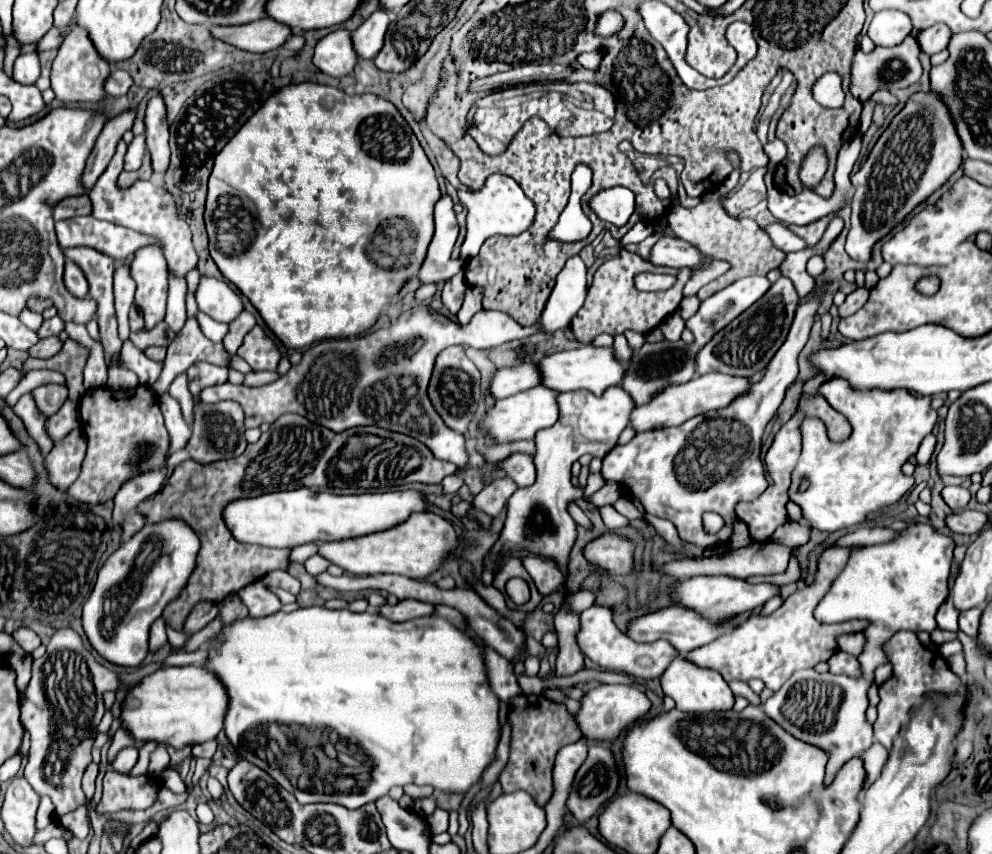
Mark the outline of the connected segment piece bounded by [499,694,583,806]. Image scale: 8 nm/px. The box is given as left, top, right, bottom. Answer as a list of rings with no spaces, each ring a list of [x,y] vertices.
[[[521,694],[515,700],[511,700],[509,720],[513,726],[511,758],[505,770],[501,772],[499,782],[503,786],[503,792],[525,790],[537,800],[537,804],[543,806],[551,798],[551,792],[553,792],[551,770],[553,770],[555,754],[563,746],[581,740],[583,732],[577,720],[567,712],[563,704],[557,704],[557,702],[547,700],[545,696],[533,696],[533,694]]]

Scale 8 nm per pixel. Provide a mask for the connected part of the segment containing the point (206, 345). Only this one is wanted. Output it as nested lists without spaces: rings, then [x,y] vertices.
[[[195,316],[187,318],[181,332],[175,336],[175,340],[167,348],[165,368],[159,376],[159,380],[151,386],[157,396],[161,396],[175,376],[185,372],[195,362],[211,362],[217,366],[227,366],[229,354],[223,348],[223,344],[215,344],[199,328],[199,322]]]

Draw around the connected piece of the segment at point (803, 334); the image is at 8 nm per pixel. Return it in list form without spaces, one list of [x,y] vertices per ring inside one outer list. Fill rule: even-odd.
[[[811,298],[811,300],[807,300],[805,304],[801,304],[797,308],[797,314],[795,314],[795,320],[793,320],[793,326],[789,330],[789,336],[787,336],[785,344],[777,350],[775,358],[769,362],[767,374],[763,376],[763,380],[755,382],[745,396],[739,396],[737,400],[733,400],[733,404],[729,404],[727,408],[721,408],[717,412],[707,412],[707,414],[689,418],[681,426],[669,426],[669,428],[639,432],[631,442],[627,442],[623,446],[615,446],[603,458],[603,468],[601,468],[603,478],[615,480],[625,492],[637,496],[643,502],[643,506],[649,514],[671,520],[683,540],[693,542],[697,546],[725,544],[731,536],[731,526],[729,524],[731,524],[731,518],[735,516],[735,504],[739,500],[755,500],[769,486],[769,482],[765,478],[763,462],[759,458],[761,434],[763,434],[765,424],[775,416],[775,412],[777,412],[777,408],[779,408],[779,404],[785,396],[787,386],[799,374],[797,356],[799,356],[799,352],[803,350],[803,346],[809,338],[809,332],[811,332],[815,314],[819,310],[819,304],[821,304],[819,298]],[[705,512],[719,512],[727,520],[727,526],[723,530],[719,530],[717,534],[705,532],[703,520],[701,520]]]

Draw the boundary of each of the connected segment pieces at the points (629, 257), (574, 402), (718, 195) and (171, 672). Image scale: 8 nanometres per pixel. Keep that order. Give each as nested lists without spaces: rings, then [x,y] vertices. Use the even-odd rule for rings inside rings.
[[[623,250],[621,256],[609,258],[605,260],[593,278],[593,284],[587,292],[585,304],[583,308],[575,314],[575,318],[571,320],[571,330],[575,334],[575,340],[581,344],[589,344],[595,340],[595,336],[607,332],[611,336],[615,334],[623,334],[625,330],[635,330],[635,332],[649,332],[655,326],[661,324],[661,320],[665,320],[669,314],[675,312],[677,304],[683,298],[683,286],[687,282],[687,270],[669,270],[663,266],[655,266],[649,260],[643,260],[639,254],[635,252],[627,252]],[[639,272],[677,272],[677,282],[669,288],[669,290],[661,290],[661,292],[639,292],[633,284],[635,274]]]
[[[619,388],[605,390],[605,396],[597,398],[591,392],[565,392],[559,396],[561,416],[559,420],[541,432],[537,432],[537,454],[535,468],[537,480],[529,488],[519,488],[507,504],[505,526],[493,544],[493,548],[483,558],[483,568],[495,572],[501,558],[513,550],[527,550],[531,554],[553,558],[561,570],[567,570],[569,550],[575,542],[575,522],[567,512],[569,500],[581,498],[583,492],[571,484],[571,466],[583,454],[607,454],[619,440],[619,434],[631,422],[635,410],[629,392]]]
[[[725,150],[725,156],[729,158],[729,162],[733,164],[733,172],[725,178],[725,182],[715,190],[715,192],[709,192],[701,196],[701,202],[693,208],[683,208],[683,206],[673,206],[669,210],[669,216],[667,216],[667,222],[669,222],[669,228],[671,232],[681,238],[681,240],[687,240],[691,242],[695,248],[699,248],[703,254],[709,254],[709,256],[715,256],[715,258],[723,258],[727,262],[731,262],[731,270],[725,272],[723,276],[719,276],[717,280],[713,280],[711,284],[703,286],[703,290],[699,292],[699,298],[705,300],[709,298],[711,294],[715,294],[717,290],[733,284],[735,280],[743,278],[743,276],[765,276],[769,270],[773,268],[779,268],[781,260],[785,258],[785,252],[777,250],[769,238],[769,234],[753,220],[753,218],[733,218],[729,216],[723,206],[721,205],[721,199],[727,196],[731,189],[736,187],[739,182],[741,170],[741,158],[737,152],[733,150]]]
[[[169,666],[145,676],[133,690],[129,690],[123,702],[121,716],[127,730],[135,738],[183,748],[215,740],[217,734],[223,730],[227,708],[227,690],[213,670],[209,672],[209,668],[203,666]]]

